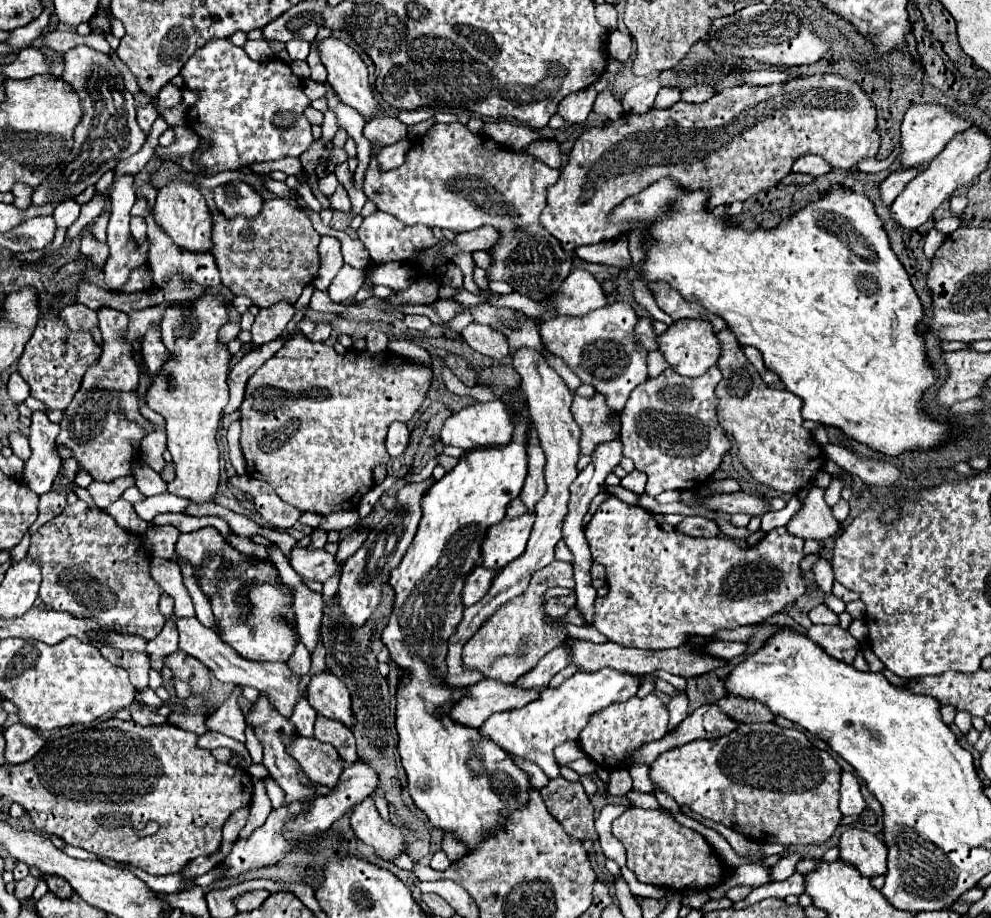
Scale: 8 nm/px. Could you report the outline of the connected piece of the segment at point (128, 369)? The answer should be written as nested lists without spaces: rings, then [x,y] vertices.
[[[101,308],[97,312],[97,318],[99,318],[99,328],[101,328],[101,356],[99,356],[99,362],[89,366],[89,370],[85,372],[83,376],[83,382],[81,382],[81,390],[73,396],[73,402],[69,402],[69,406],[65,408],[65,416],[63,420],[59,422],[61,426],[61,432],[57,436],[57,442],[55,442],[55,450],[59,446],[65,446],[73,452],[73,458],[77,460],[79,464],[79,472],[87,472],[93,476],[93,480],[101,480],[101,482],[111,482],[115,478],[121,478],[121,476],[133,476],[133,468],[131,464],[133,462],[141,462],[141,440],[143,436],[147,434],[137,422],[133,420],[127,420],[121,406],[119,406],[119,392],[133,392],[139,388],[139,368],[137,368],[137,362],[133,358],[133,348],[129,346],[129,342],[125,342],[127,338],[127,324],[129,324],[129,318],[127,314],[121,314],[119,310],[113,310],[113,308]]]

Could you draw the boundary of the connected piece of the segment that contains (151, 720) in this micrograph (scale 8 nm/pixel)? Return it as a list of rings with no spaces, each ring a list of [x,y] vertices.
[[[133,708],[131,710],[131,718],[137,724],[143,724],[143,726],[149,726],[149,724],[165,724],[167,722],[165,716],[161,716],[155,710],[149,710],[149,708]]]

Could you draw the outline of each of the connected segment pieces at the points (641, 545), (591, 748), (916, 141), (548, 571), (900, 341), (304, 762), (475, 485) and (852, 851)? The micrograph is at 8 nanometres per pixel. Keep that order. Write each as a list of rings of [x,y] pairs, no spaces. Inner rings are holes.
[[[607,498],[599,504],[585,538],[591,548],[591,556],[597,564],[605,566],[609,594],[595,600],[593,626],[609,640],[641,648],[641,650],[667,650],[679,648],[689,642],[691,636],[713,636],[719,630],[733,630],[737,626],[759,624],[769,616],[781,612],[805,594],[807,584],[799,568],[805,558],[803,538],[787,532],[787,528],[775,528],[765,534],[755,546],[739,548],[733,538],[693,538],[681,530],[665,532],[657,524],[655,516],[641,506],[625,504],[617,498]]]
[[[653,692],[647,694],[645,698],[633,696],[625,702],[615,702],[591,714],[587,726],[579,732],[579,746],[595,764],[603,766],[607,772],[613,772],[625,768],[629,754],[633,754],[637,748],[661,740],[667,734],[667,722],[669,710],[659,696],[655,696]]]
[[[935,102],[913,104],[905,112],[905,118],[903,118],[903,124],[901,124],[901,148],[903,148],[901,162],[903,162],[903,166],[911,168],[911,166],[925,166],[925,164],[929,164],[947,146],[947,142],[957,132],[967,130],[971,124],[973,122],[969,118],[959,116],[959,114],[947,110],[941,104],[935,104]]]
[[[555,560],[549,566],[537,570],[529,582],[529,588],[521,596],[509,600],[493,616],[489,616],[489,620],[485,620],[481,630],[477,630],[477,634],[473,634],[473,638],[469,638],[463,648],[465,666],[483,672],[485,678],[513,684],[517,682],[517,678],[533,670],[533,666],[537,666],[541,656],[545,656],[549,650],[565,642],[567,632],[561,630],[565,622],[543,616],[543,594],[553,586],[571,590],[575,588],[571,564]]]
[[[663,178],[655,184],[651,184],[649,188],[645,188],[643,192],[627,198],[623,204],[619,204],[613,210],[613,214],[611,214],[613,222],[621,222],[621,220],[639,220],[639,222],[653,220],[655,222],[645,230],[645,232],[651,234],[651,242],[647,244],[647,258],[643,260],[643,272],[645,272],[647,282],[665,280],[675,290],[679,290],[679,294],[685,300],[701,302],[709,312],[719,314],[727,322],[727,326],[735,332],[737,340],[745,346],[755,346],[763,354],[765,366],[769,370],[777,372],[781,382],[785,384],[785,388],[789,392],[793,392],[797,398],[803,400],[803,406],[801,406],[803,420],[819,422],[823,426],[835,426],[845,436],[849,436],[851,440],[857,440],[857,442],[873,448],[875,452],[879,452],[883,456],[899,456],[899,454],[909,452],[909,450],[929,450],[929,448],[937,448],[937,446],[943,446],[945,442],[953,440],[953,436],[951,436],[953,424],[951,422],[943,424],[943,422],[935,420],[933,416],[927,416],[923,406],[921,406],[923,394],[939,378],[939,374],[931,368],[931,364],[927,360],[925,342],[923,342],[923,336],[917,330],[919,322],[925,316],[923,304],[917,298],[917,294],[913,292],[913,286],[909,282],[909,274],[905,272],[903,264],[899,262],[899,258],[891,250],[889,236],[883,230],[883,222],[875,214],[873,202],[867,196],[855,194],[853,190],[845,190],[845,188],[829,190],[821,200],[807,204],[795,216],[783,220],[781,226],[777,226],[775,230],[761,230],[759,228],[755,232],[747,232],[739,226],[727,226],[727,218],[715,216],[711,210],[707,210],[705,200],[707,200],[707,194],[703,190],[683,192],[679,186],[675,186],[673,180]]]
[[[295,736],[293,740],[285,738],[289,746],[289,754],[299,762],[311,782],[323,784],[327,788],[335,788],[341,772],[345,770],[345,762],[337,754],[331,744],[317,742],[315,738]]]
[[[523,410],[513,416],[513,424],[515,434],[507,446],[465,452],[459,464],[427,490],[425,502],[421,502],[425,514],[417,534],[389,576],[395,604],[381,632],[391,660],[405,672],[397,686],[395,730],[399,734],[399,756],[409,778],[409,794],[435,828],[455,832],[469,850],[487,832],[497,830],[505,816],[525,806],[529,790],[529,778],[503,748],[483,738],[477,728],[449,718],[451,706],[469,690],[449,688],[445,682],[447,640],[463,620],[461,594],[467,574],[481,564],[501,570],[519,558],[535,522],[533,512],[513,520],[505,518],[507,504],[519,496],[527,476],[525,430],[529,430],[529,418]]]
[[[849,828],[847,844],[839,840],[839,860],[855,866],[861,876],[873,878],[887,874],[887,846],[871,832]]]

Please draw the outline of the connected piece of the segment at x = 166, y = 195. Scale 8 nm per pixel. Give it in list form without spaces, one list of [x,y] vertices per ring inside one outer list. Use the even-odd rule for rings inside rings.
[[[173,178],[167,186],[159,190],[157,202],[155,202],[155,222],[173,238],[175,244],[181,248],[193,250],[193,252],[209,252],[211,242],[211,212],[207,208],[205,196],[199,192],[199,188],[191,182],[185,182],[183,178]]]

